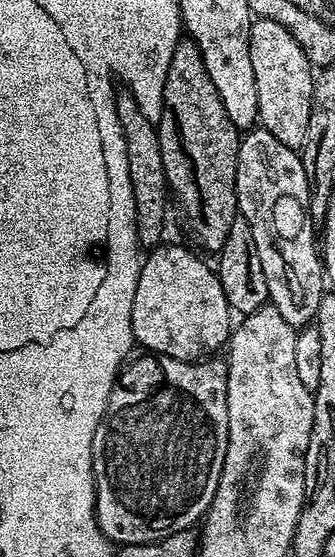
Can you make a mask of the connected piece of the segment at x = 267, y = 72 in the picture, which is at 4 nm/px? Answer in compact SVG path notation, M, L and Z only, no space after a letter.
M257 18L249 26L251 66L255 69L255 86L259 89L260 127L265 128L283 146L300 150L307 138L307 126L311 122L311 90L314 69L307 54L295 42L295 38L279 22Z

